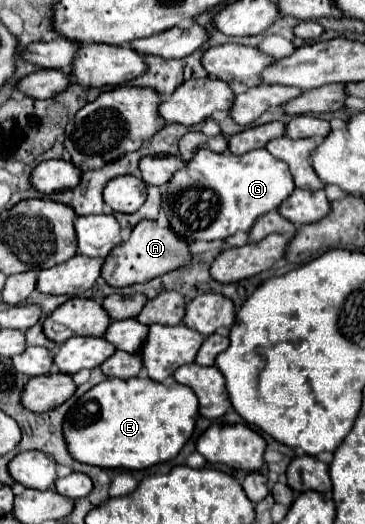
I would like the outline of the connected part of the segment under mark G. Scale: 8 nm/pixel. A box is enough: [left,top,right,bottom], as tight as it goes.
[162,149,294,241]

